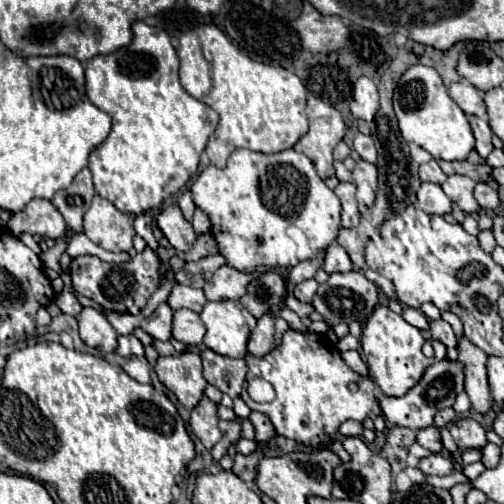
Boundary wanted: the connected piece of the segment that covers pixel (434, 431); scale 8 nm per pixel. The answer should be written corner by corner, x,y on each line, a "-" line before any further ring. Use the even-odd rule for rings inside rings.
428,426
418,430
418,444
424,446
430,452
440,452
442,450
442,440
440,440
440,430
436,426

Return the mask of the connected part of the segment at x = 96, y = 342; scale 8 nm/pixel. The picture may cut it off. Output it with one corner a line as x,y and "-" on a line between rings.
84,308
80,312
78,324
80,324
80,338
88,346
92,346
100,352
114,352
116,350
118,334
112,328
112,324
98,310

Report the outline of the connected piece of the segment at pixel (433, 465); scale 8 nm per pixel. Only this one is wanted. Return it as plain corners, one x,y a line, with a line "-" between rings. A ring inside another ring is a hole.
430,454
420,460
418,468
424,474
434,474
434,476
448,476
454,472
454,462
450,458
444,458
442,454

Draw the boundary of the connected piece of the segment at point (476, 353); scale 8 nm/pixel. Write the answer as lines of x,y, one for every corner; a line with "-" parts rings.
462,338
458,342
458,348
460,348
458,360
464,360
464,374
466,374
464,390
472,402
472,410
478,414
486,414
492,408
486,376
488,356
484,356
484,352
480,352
480,348
476,348
474,344
468,344
468,338

